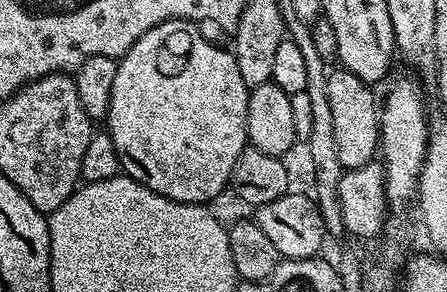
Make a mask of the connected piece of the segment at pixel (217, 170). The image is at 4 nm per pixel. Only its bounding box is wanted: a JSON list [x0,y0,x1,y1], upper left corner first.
[104,21,250,205]

